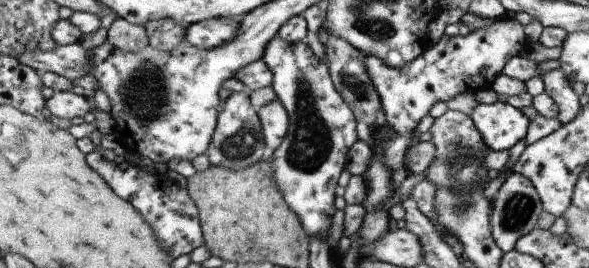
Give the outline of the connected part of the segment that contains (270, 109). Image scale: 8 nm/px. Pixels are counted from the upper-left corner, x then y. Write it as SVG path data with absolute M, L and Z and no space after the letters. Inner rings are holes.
M276 99L259 110L264 124L264 136L267 138L270 152L277 151L288 138L292 127L292 118L283 102Z

